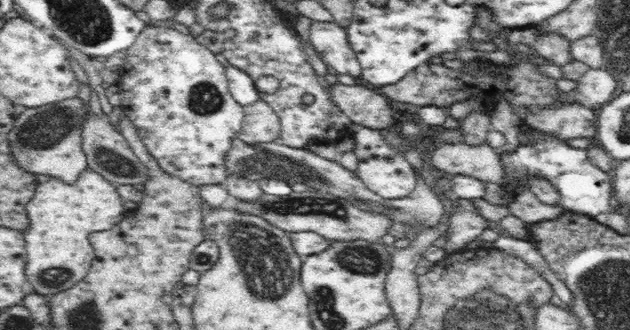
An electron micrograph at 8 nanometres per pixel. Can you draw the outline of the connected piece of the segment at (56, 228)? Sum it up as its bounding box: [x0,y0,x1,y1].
[24,169,126,297]

